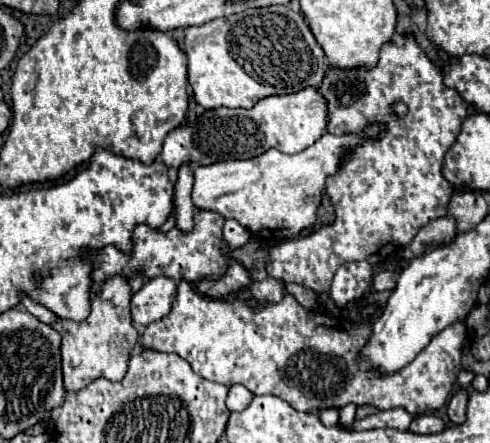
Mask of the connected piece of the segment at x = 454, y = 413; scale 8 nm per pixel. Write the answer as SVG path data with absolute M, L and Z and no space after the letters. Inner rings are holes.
M459 389L453 393L451 401L449 401L449 419L455 423L455 425L461 425L463 419L465 419L465 407L467 407L467 389Z

